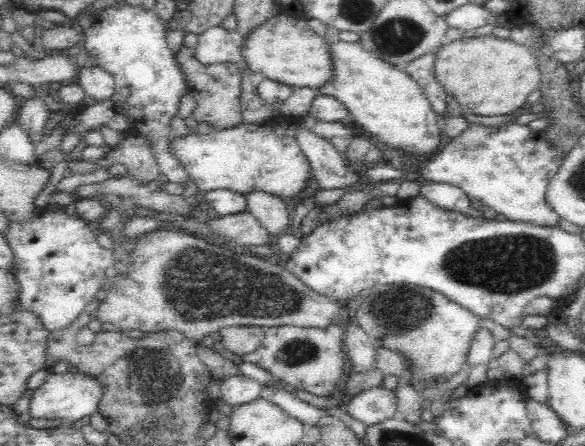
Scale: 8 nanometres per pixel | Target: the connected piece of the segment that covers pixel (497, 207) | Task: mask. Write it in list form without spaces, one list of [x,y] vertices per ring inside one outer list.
[[[470,124],[459,137],[452,140],[434,158],[418,169],[427,181],[449,183],[462,189],[470,199],[480,200],[496,214],[508,220],[537,225],[560,227],[560,215],[546,200],[552,180],[565,159],[565,151],[553,145],[545,131],[534,131],[528,125]]]

